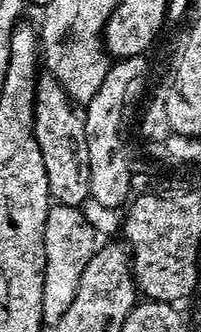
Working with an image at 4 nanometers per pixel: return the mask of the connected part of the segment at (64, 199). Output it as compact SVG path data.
M51 73L42 74L37 80L36 103L33 106L33 128L40 153L43 156L44 169L47 172L50 198L64 207L84 206L86 200L90 198L91 177L84 112L74 105L68 91Z

